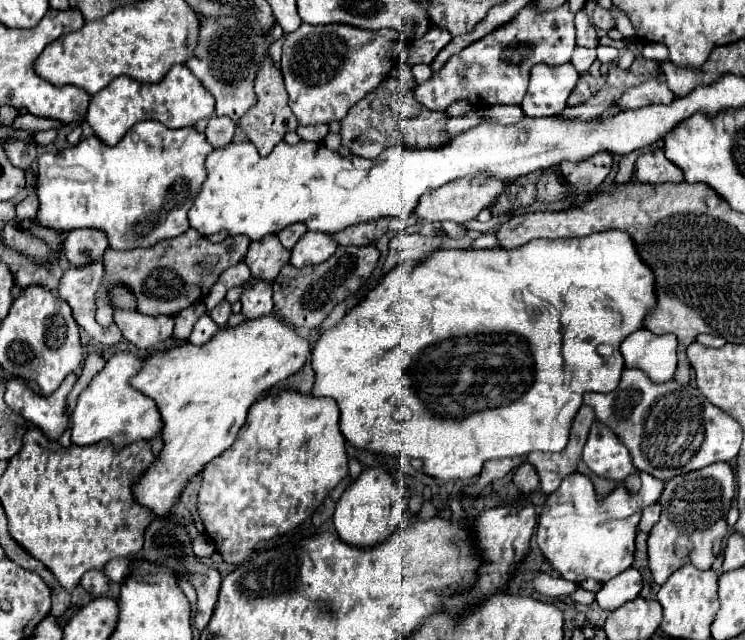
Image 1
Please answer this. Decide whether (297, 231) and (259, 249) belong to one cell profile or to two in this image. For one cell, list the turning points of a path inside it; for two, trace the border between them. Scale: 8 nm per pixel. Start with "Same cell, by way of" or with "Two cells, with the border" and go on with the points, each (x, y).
Two cells, with the border (277, 234), (278, 238), (280, 239), (280, 242), (282, 243), (282, 246), (291, 251)

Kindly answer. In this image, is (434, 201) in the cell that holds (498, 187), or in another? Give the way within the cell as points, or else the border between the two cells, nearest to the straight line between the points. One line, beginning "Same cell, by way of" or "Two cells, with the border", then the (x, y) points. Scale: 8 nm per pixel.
Same cell, by way of (466, 190)

